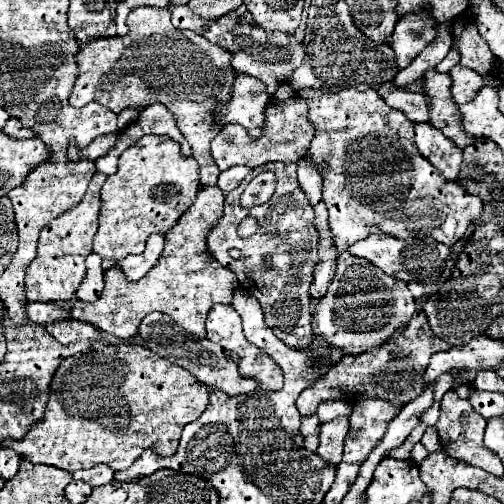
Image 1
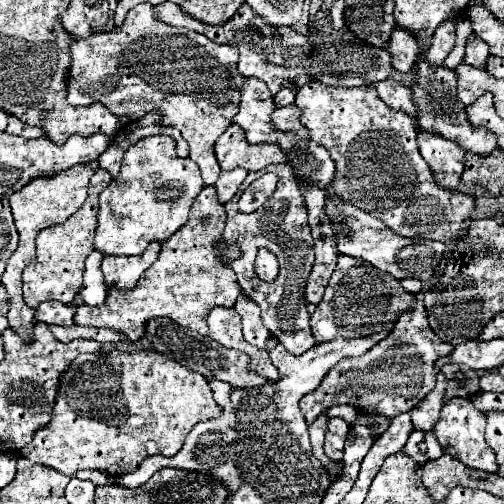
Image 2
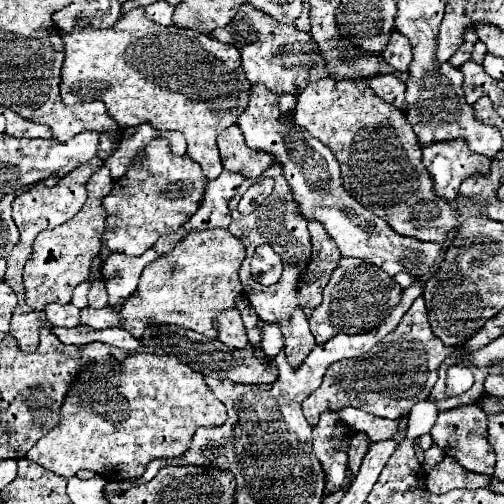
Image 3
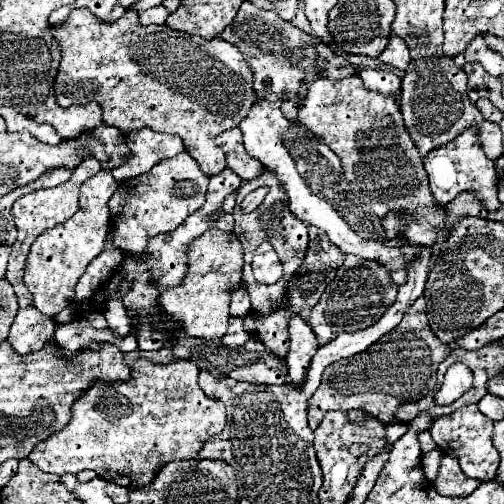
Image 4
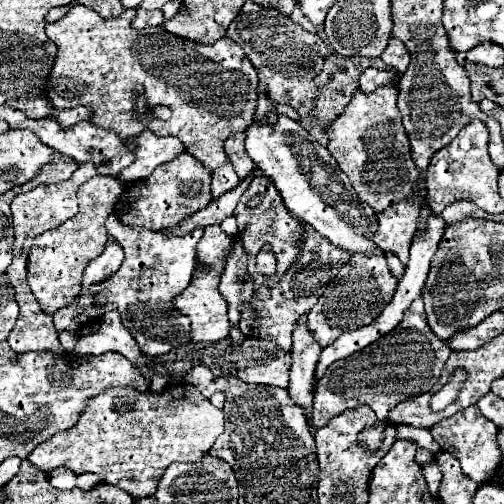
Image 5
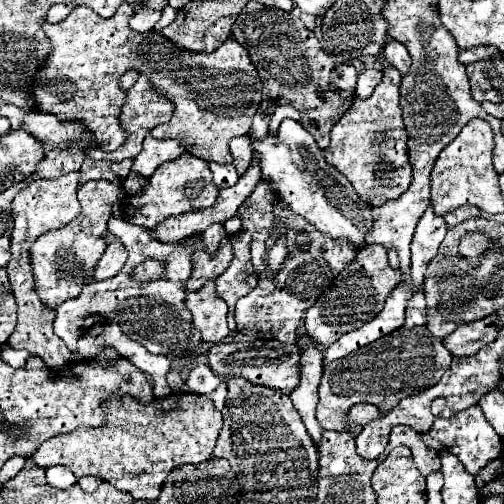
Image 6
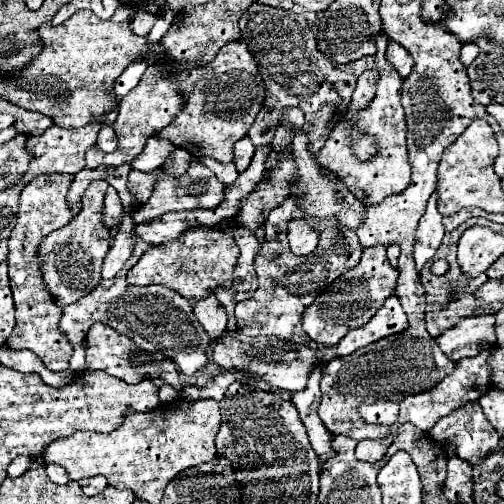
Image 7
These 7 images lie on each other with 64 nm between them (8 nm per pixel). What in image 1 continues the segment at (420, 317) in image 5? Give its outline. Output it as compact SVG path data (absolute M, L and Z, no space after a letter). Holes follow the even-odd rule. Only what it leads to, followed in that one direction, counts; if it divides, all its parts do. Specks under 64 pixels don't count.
M418 308L416 316L412 316L412 320L408 322L408 328L404 328L404 332L400 332L400 336L392 336L392 340L388 340L388 344L384 344L386 352L374 352L374 354L366 352L362 356L342 358L338 364L334 364L330 368L328 374L324 374L314 386L306 388L298 396L296 406L302 416L314 416L318 410L318 404L328 402L328 400L344 400L344 402L356 404L360 400L380 398L394 406L404 406L412 398L420 396L420 392L424 392L424 388L428 388L430 382L422 380L424 368L428 368L428 360L432 354L444 352L448 346L450 346L448 342L440 340L432 332L424 310Z

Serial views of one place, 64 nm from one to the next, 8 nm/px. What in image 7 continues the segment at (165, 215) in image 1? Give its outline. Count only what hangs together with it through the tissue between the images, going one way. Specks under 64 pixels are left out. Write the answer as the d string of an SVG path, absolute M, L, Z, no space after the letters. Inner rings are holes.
M194 160L188 168L188 172L182 178L172 178L166 174L158 174L156 188L146 204L140 204L134 212L134 222L148 222L168 210L198 210L198 208L216 208L224 200L224 184L214 176L214 172L206 166L202 166L198 160Z

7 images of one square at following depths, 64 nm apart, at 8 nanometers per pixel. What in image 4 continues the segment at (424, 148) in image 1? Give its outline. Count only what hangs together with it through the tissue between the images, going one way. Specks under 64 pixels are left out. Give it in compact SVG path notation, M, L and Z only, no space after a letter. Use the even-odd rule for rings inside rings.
M476 126L466 128L466 132L462 132L456 140L432 150L424 158L424 168L428 174L428 184L430 184L432 196L438 206L446 206L462 192L474 192L474 196L480 200L480 204L488 212L500 210L498 188L496 188L496 184L498 184L496 182L496 166L480 148L480 138L478 138Z

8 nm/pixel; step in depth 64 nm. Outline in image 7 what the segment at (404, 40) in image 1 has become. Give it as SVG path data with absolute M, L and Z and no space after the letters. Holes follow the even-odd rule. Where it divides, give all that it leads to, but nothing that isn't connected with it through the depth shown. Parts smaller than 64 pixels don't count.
M388 42L388 50L386 50L386 60L396 68L396 72L400 74L400 78L406 78L414 66L414 60L412 56L408 54L406 48L402 48L400 44L396 42Z

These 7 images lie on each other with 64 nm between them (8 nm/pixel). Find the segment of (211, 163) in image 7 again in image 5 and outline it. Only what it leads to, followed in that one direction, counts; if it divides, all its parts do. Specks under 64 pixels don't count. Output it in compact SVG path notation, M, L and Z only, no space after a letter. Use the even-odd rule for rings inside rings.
M226 164L224 168L216 168L212 172L212 198L220 198L224 192L236 188L240 182L240 178L236 176L232 164Z

